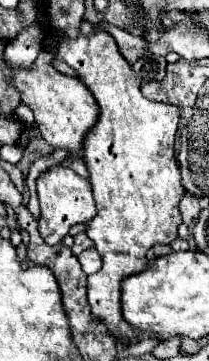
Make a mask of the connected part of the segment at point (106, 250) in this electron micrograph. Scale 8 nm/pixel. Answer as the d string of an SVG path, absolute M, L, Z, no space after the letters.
M96 30L90 36L78 34L76 40L62 40L58 48L58 58L62 58L72 70L76 70L78 78L86 84L86 88L92 92L100 114L96 124L88 130L84 142L82 142L82 158L86 162L90 184L94 192L94 202L98 208L98 216L88 222L88 238L94 242L94 248L98 250L102 258L102 268L88 276L88 302L92 306L92 314L96 320L108 326L110 334L118 338L120 344L130 344L132 338L138 334L130 324L124 322L120 312L120 282L126 276L132 276L136 272L142 272L148 266L146 252L154 244L172 244L178 236L178 226L182 224L178 200L184 192L180 170L174 160L174 136L178 130L178 108L170 104L158 104L150 102L140 92L140 78L130 68L130 64L124 60L124 56L118 52L118 46L114 38L106 30Z

